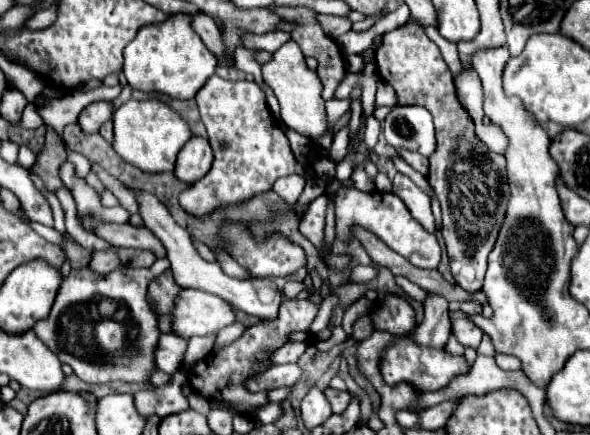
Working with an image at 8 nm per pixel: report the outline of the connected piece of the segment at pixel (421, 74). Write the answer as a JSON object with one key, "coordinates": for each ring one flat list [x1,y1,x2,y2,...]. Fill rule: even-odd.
{"coordinates":[[406,22,384,34,384,40,376,50,376,66,380,78,394,86,398,104,420,104,434,116,438,148,430,156,428,182,442,206,442,236,450,256,452,276,466,292,478,292,482,288,488,254,496,244,508,208,510,190,506,184,506,160,502,154,488,152,478,140,474,120,456,96,448,64,444,62,440,48,422,28],[468,250,472,250,472,256,466,254]]}

